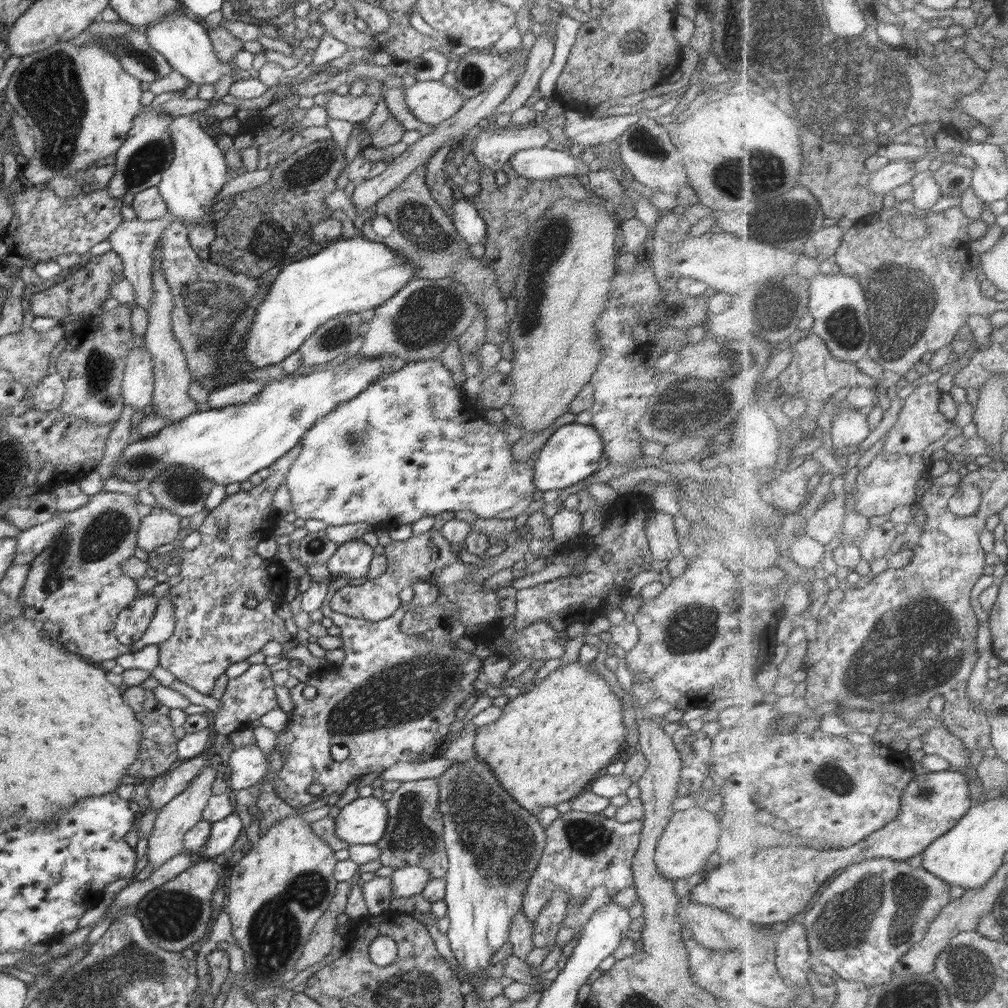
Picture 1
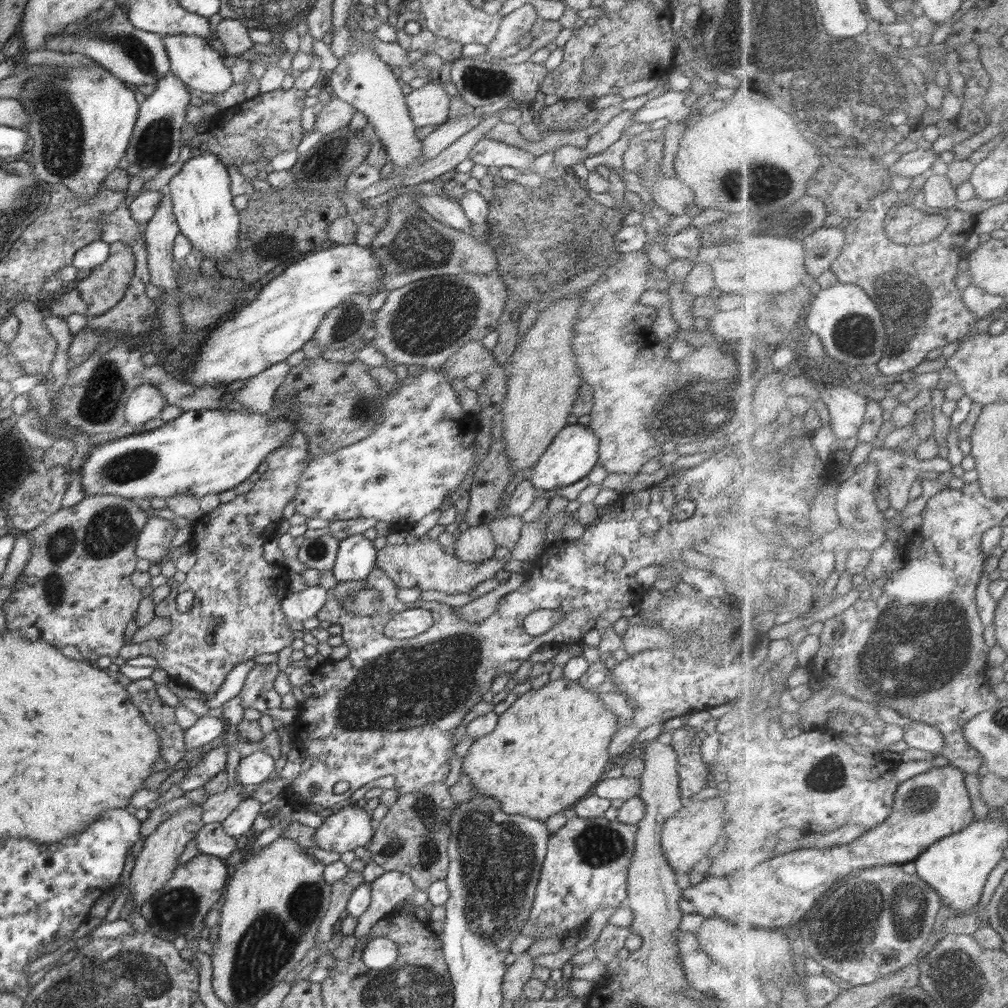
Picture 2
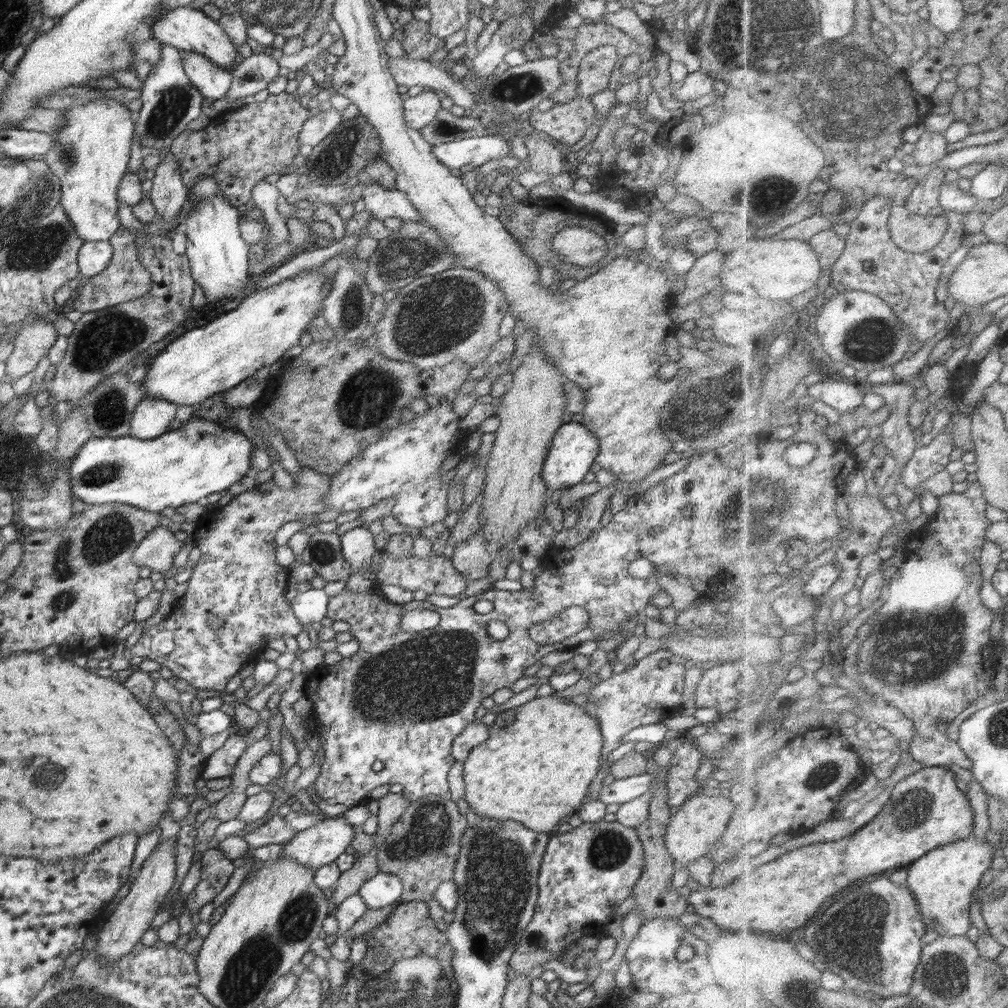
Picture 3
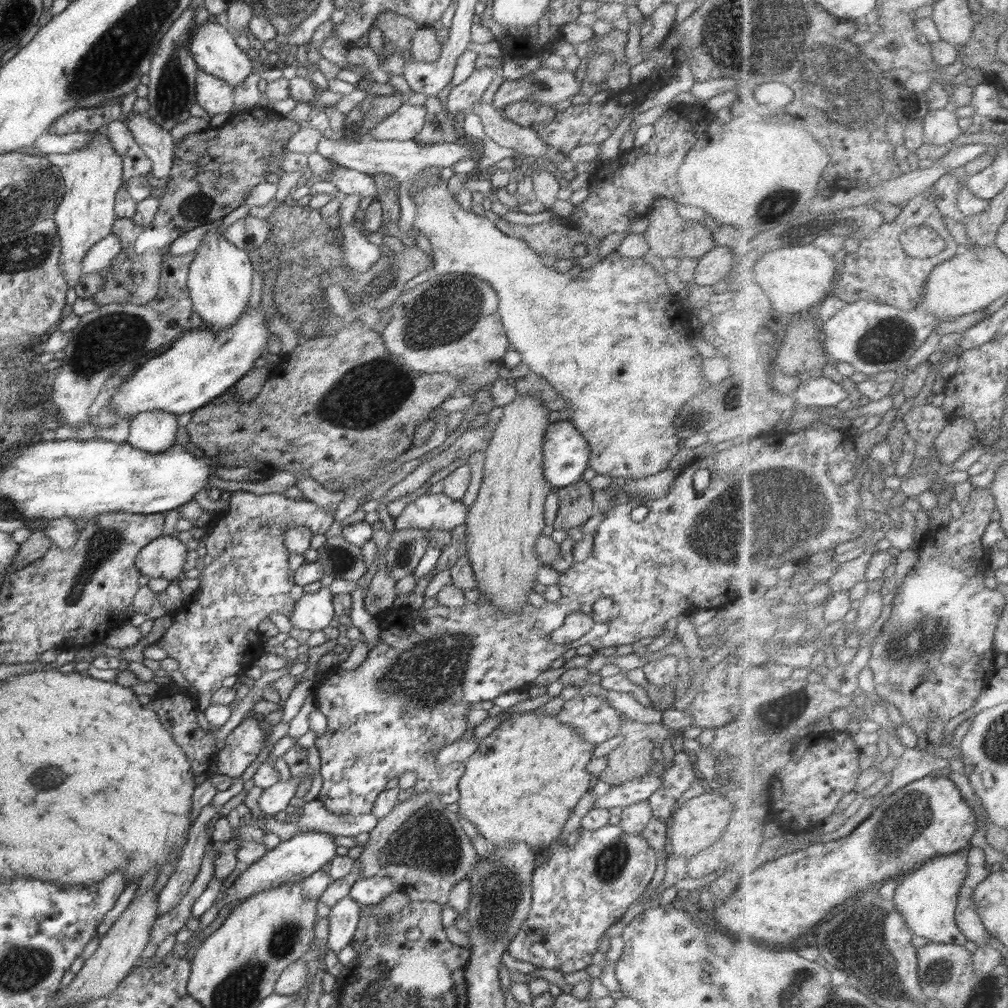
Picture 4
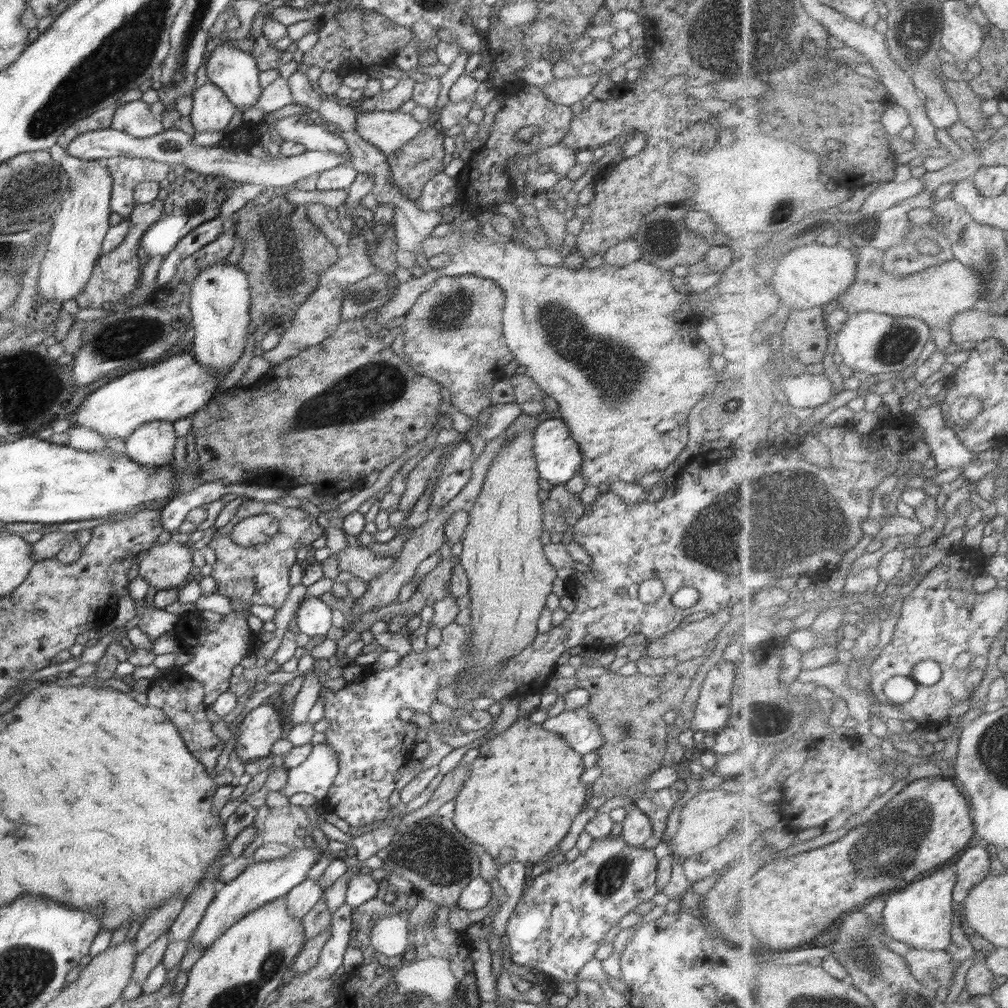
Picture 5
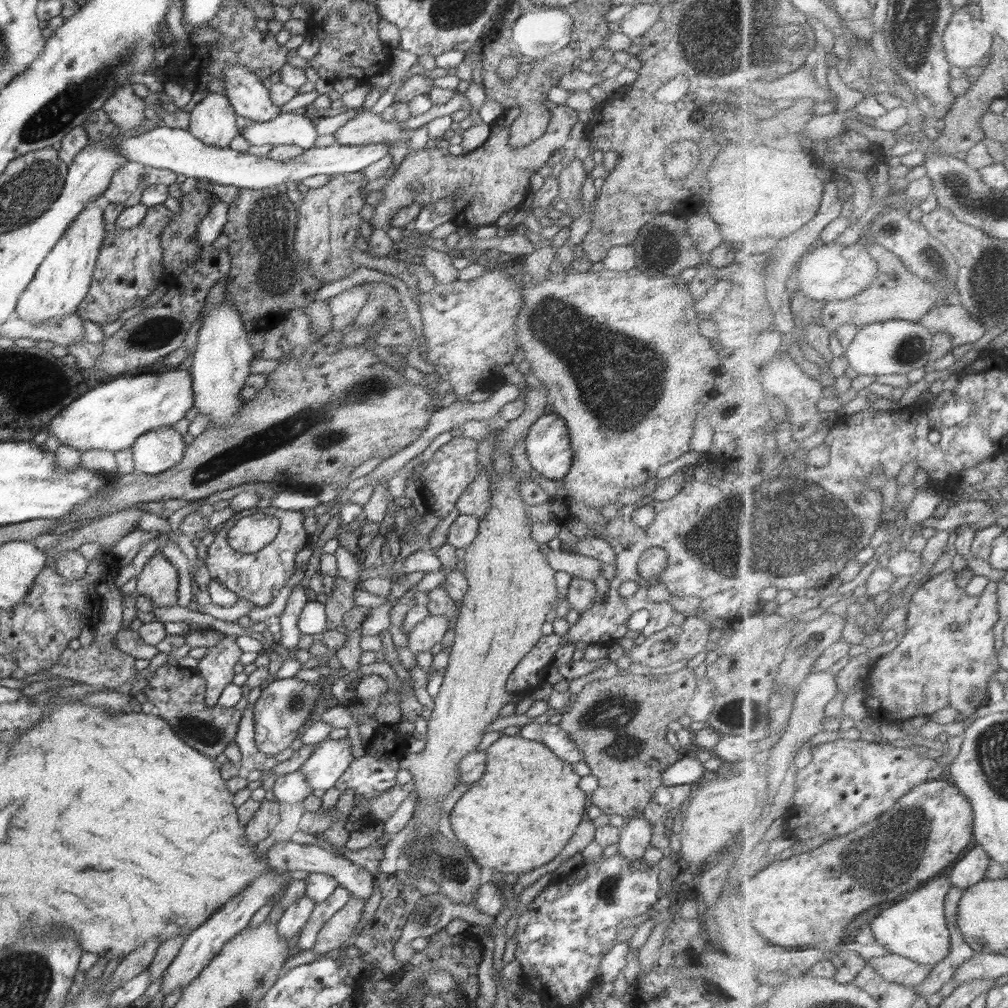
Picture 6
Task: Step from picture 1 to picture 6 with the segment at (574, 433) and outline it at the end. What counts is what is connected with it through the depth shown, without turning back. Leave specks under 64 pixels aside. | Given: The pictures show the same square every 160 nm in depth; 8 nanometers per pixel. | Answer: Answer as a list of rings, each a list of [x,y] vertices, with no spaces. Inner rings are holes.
[[[552,412],[538,417],[526,436],[526,453],[543,479],[563,480],[572,466],[573,450],[565,420]]]

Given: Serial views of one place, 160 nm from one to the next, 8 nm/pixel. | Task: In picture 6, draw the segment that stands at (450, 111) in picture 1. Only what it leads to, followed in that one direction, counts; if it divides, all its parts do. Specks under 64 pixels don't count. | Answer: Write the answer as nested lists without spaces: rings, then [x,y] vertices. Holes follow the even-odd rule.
[[[369,109],[362,110],[358,116],[351,118],[340,129],[334,129],[333,135],[336,144],[342,146],[361,146],[372,144],[390,144],[388,156],[392,156],[393,166],[375,181],[366,184],[367,194],[382,190],[396,173],[396,168],[410,153],[410,138],[414,130],[405,130],[400,123],[392,120],[384,122],[381,115],[372,113]]]

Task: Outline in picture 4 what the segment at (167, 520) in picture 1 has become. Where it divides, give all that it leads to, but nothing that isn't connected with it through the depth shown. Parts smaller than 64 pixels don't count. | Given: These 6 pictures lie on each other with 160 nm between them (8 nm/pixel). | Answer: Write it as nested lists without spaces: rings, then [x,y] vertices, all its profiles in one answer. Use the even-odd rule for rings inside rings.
[[[159,536],[138,553],[135,560],[140,574],[171,581],[182,574],[188,548],[178,538]]]

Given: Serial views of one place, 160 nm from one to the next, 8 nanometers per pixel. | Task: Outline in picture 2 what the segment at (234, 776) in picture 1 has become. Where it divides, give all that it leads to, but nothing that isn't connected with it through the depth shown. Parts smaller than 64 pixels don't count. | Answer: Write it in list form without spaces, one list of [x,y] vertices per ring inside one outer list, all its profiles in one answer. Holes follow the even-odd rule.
[[[258,750],[241,759],[237,766],[237,778],[244,786],[260,784],[268,781],[268,778],[275,777],[280,764],[266,752]]]

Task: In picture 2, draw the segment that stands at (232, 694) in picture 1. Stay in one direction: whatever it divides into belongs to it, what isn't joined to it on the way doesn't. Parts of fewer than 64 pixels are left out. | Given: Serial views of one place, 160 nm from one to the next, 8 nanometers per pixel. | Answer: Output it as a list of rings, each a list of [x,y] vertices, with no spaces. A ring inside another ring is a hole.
[[[276,662],[271,664],[255,664],[248,677],[246,677],[244,687],[239,695],[242,697],[242,706],[244,708],[254,708],[260,711],[261,714],[268,714],[272,719],[291,726],[293,723],[296,723],[299,712],[298,710],[282,708],[282,696],[275,692],[273,686],[279,672],[280,670]]]

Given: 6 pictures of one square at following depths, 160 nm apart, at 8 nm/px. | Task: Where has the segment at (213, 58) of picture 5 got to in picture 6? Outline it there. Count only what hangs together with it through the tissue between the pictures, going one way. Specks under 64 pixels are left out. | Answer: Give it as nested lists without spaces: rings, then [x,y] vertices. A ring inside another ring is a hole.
[[[227,66],[220,80],[224,81],[226,96],[238,116],[251,123],[266,123],[280,116],[280,107],[272,102],[269,90],[245,66]]]

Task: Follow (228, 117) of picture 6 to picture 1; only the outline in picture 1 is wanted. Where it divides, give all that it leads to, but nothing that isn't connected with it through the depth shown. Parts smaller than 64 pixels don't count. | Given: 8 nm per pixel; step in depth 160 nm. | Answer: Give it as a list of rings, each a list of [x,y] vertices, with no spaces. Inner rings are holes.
[[[184,6],[181,12],[175,12],[170,18],[163,18],[159,22],[145,28],[151,47],[165,56],[165,59],[191,84],[215,85],[225,74],[232,76],[232,64],[223,63],[214,52],[209,31],[204,29],[198,20],[189,14]]]

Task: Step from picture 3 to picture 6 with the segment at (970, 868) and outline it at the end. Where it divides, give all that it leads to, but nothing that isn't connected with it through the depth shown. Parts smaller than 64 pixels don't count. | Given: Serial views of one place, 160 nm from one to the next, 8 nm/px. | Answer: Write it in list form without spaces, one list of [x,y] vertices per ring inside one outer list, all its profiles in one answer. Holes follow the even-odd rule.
[[[943,875],[931,880],[922,888],[899,899],[896,904],[882,911],[872,922],[876,940],[890,952],[911,958],[920,964],[936,966],[953,951],[953,932],[947,915],[946,902],[955,884]]]

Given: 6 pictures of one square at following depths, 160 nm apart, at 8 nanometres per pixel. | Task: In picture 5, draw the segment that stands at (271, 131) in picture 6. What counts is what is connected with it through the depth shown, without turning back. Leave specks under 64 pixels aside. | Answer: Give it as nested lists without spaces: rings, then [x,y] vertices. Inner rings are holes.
[[[296,116],[280,118],[273,125],[284,141],[303,145],[306,151],[346,154],[346,150],[349,150],[343,138],[327,131],[324,126],[305,124],[304,121],[297,120]]]

